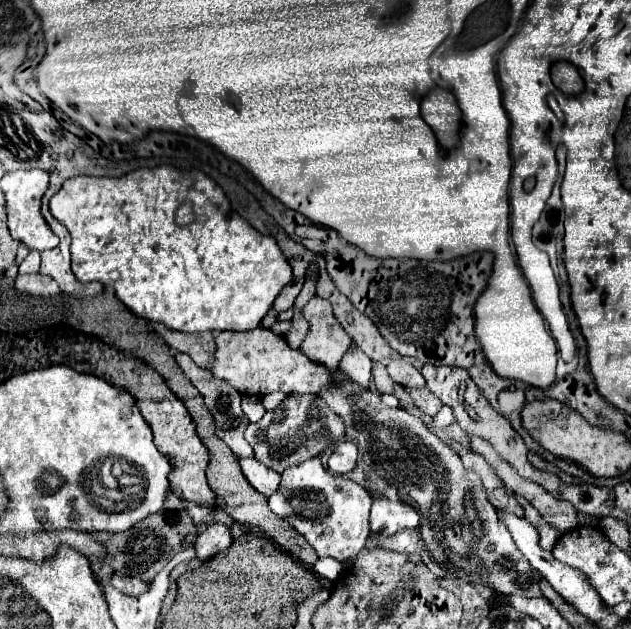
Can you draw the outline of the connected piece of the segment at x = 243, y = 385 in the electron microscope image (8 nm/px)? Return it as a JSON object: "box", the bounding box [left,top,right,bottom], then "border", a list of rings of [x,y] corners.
{"box":[212,327,332,395],"border":[[[256,327],[252,331],[220,331],[216,335],[216,359],[212,365],[212,375],[218,379],[228,381],[234,385],[242,395],[266,395],[272,391],[284,391],[284,393],[318,393],[322,389],[328,389],[332,385],[330,371],[324,365],[318,365],[310,361],[306,355],[302,355],[296,349],[290,349],[286,339],[280,335],[274,335],[270,329]]]}

